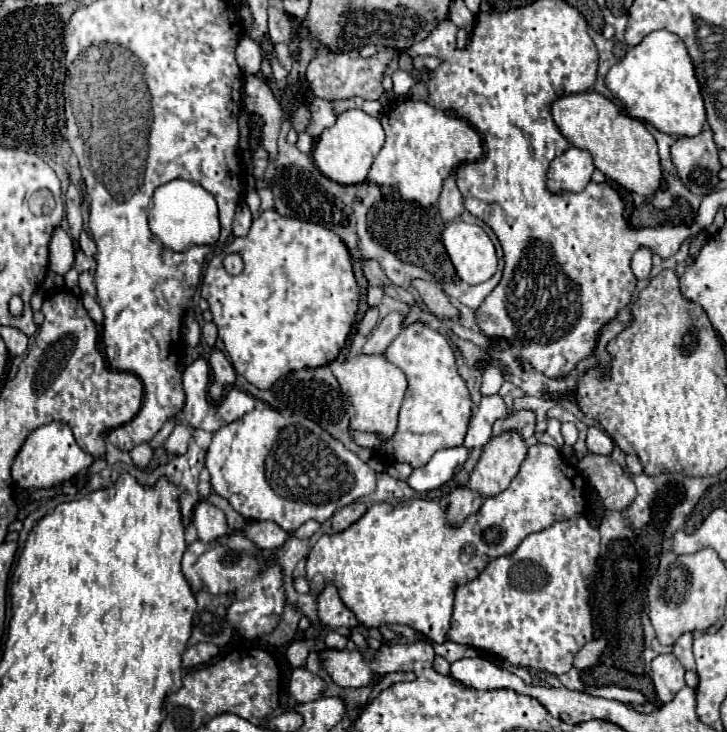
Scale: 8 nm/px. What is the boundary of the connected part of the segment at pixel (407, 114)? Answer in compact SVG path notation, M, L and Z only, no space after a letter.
M404 99L388 115L382 117L386 143L376 155L368 181L374 185L392 185L402 193L402 199L422 207L432 207L438 201L444 179L462 163L478 161L484 153L478 131L468 121L444 113L424 101Z

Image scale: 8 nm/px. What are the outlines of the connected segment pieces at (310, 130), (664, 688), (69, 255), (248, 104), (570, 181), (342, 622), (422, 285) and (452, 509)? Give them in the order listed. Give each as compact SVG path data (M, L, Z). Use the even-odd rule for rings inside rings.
M314 97L310 103L310 123L306 127L306 133L312 137L318 137L320 131L324 131L326 127L332 127L332 123L336 121L336 113L332 111L330 101L326 99L318 99Z
M658 655L652 661L652 681L656 685L656 693L662 703L668 703L674 699L674 695L686 687L684 683L686 669L680 665L676 655Z
M58 227L50 239L50 271L58 273L58 275L66 275L68 269L76 261L74 253L76 253L76 249L74 249L70 235L62 227Z
M256 75L246 76L242 86L243 109L250 113L258 113L264 119L262 129L262 147L268 151L268 159L274 161L278 157L276 139L280 133L280 125L284 119L284 113L274 99L270 87L260 81Z
M570 147L560 157L552 159L546 175L546 185L554 193L578 193L592 177L592 155L584 149Z
M328 585L318 597L318 619L322 627L330 627L330 629L358 627L354 613L340 601L340 595L334 585Z
M416 279L414 287L418 289L418 293L420 293L422 301L426 303L426 307L430 309L430 313L434 313L436 317L448 317L448 319L452 319L452 317L458 315L456 307L450 303L450 299L434 283Z
M458 487L450 493L448 505L446 505L446 523L450 527L460 527L464 519L472 513L476 513L482 505L482 497L468 489L468 487Z

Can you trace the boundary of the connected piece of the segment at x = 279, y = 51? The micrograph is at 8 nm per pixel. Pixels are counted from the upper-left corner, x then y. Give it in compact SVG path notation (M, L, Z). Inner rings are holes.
M284 43L276 44L275 51L279 62L288 72L290 72L292 68L292 58L290 55L289 47Z

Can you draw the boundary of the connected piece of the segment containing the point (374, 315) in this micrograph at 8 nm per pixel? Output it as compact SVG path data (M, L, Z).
M370 307L370 309L366 311L366 315L364 315L364 319L362 319L360 325L358 325L358 333L360 333L362 337L366 337L376 325L378 325L378 309L376 309L376 307Z

